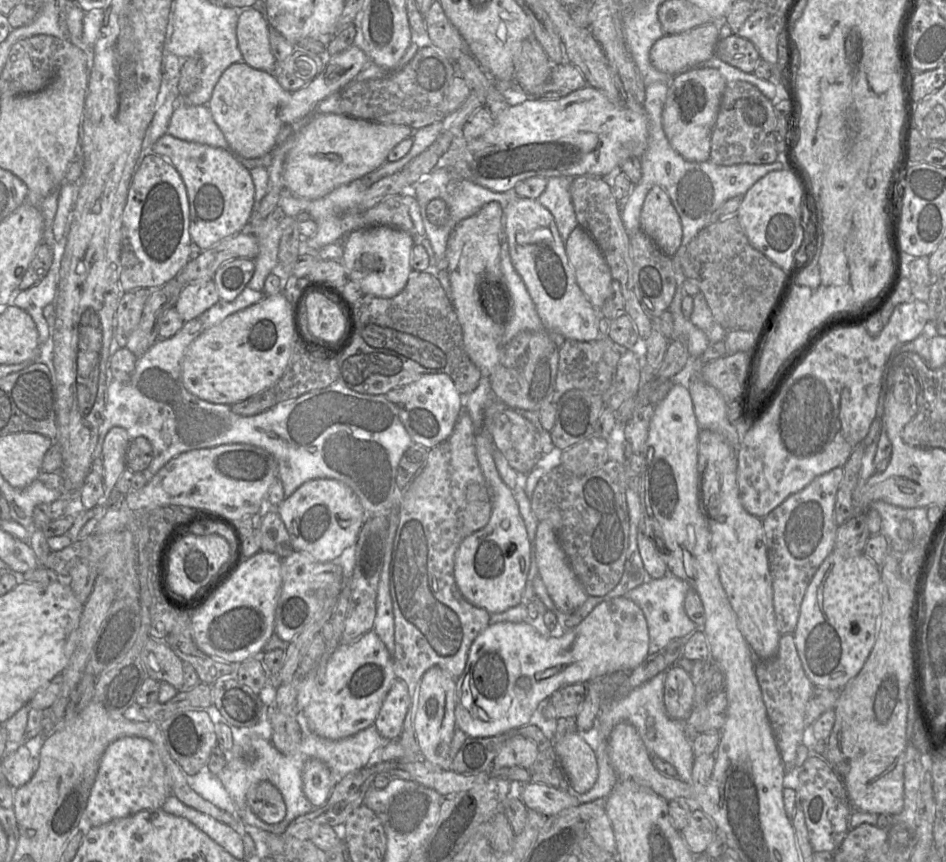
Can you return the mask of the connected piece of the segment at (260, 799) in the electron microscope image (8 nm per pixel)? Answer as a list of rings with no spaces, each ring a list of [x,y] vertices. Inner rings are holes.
[[[269,781],[252,785],[246,794],[251,811],[263,822],[273,825],[286,816],[286,805],[281,792]]]

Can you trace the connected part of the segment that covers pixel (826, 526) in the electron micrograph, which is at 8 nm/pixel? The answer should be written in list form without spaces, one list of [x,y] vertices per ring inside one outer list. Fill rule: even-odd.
[[[837,467],[816,477],[762,519],[772,577],[774,612],[781,635],[794,633],[806,589],[819,566],[835,548],[838,526],[834,508],[843,476],[843,467]]]

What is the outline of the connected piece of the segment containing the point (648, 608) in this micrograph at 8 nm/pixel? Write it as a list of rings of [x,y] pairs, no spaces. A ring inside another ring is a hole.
[[[667,574],[661,579],[648,579],[642,585],[622,596],[636,603],[644,613],[650,638],[649,653],[658,652],[675,638],[685,638],[686,640],[698,629],[687,616],[684,608],[684,600],[690,589],[692,588],[686,581]]]

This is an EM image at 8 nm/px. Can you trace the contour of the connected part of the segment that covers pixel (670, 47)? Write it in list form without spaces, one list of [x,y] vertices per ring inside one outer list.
[[[710,22],[680,34],[665,35],[651,47],[650,61],[657,70],[675,76],[702,65],[714,56],[719,40],[719,22]]]

